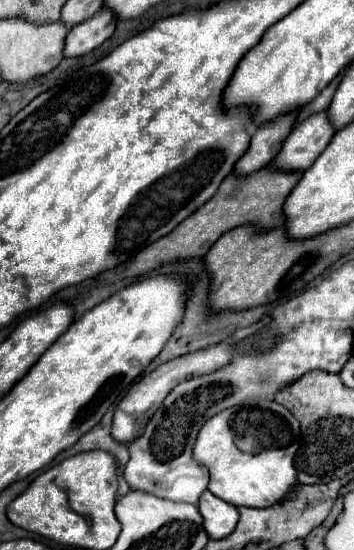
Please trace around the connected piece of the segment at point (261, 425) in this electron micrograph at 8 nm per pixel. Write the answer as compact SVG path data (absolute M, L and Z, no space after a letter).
M266 400L252 402L212 416L198 432L192 458L208 468L208 490L214 496L234 506L264 508L282 500L296 482L292 460L298 450L298 436L298 420L284 406Z

